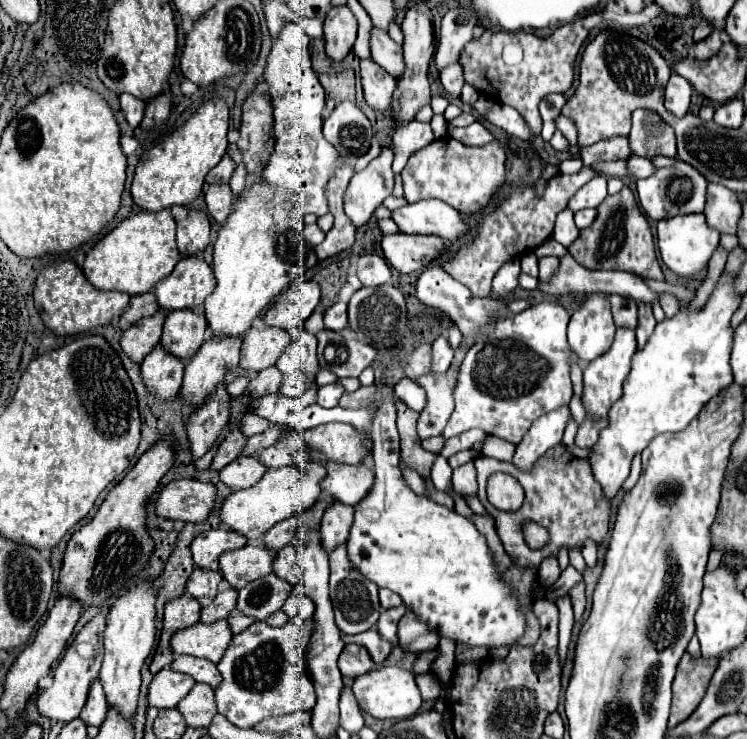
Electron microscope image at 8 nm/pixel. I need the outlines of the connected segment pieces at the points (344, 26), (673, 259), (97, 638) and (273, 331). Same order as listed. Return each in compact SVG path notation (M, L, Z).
M347 6L333 8L325 18L325 52L331 60L341 62L357 38L357 20Z
M685 214L685 216L673 216L657 222L657 244L661 252L661 260L669 270L683 278L693 278L695 274L703 272L709 264L709 258L713 256L715 248L719 246L719 232L715 228L709 228L703 214Z
M97 614L75 636L75 640L65 650L59 666L53 672L53 686L47 690L41 690L37 696L35 704L37 704L37 710L41 716L45 716L49 720L61 720L61 722L71 722L73 718L79 716L79 712L83 710L83 704L87 700L89 684L93 682L93 678L99 676L104 655L103 630L105 630L105 616Z
M251 328L243 338L239 366L249 372L261 372L277 362L289 346L289 334L277 328Z

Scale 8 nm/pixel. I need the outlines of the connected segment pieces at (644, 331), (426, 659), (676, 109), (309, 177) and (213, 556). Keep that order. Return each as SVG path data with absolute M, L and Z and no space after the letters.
M637 304L639 306L639 324L635 328L637 332L637 344L645 344L647 336L651 336L653 328L655 328L655 318L651 312L651 304Z
M431 650L431 652L423 652L421 656L417 656L415 664L413 664L413 674L425 674L431 670L431 662L435 660L437 652Z
M671 74L665 88L665 108L675 116L685 116L691 104L691 84L679 74Z
M287 22L287 24L281 28L279 36L277 36L277 38L271 38L271 52L269 52L269 56L267 56L267 66L265 66L265 70L263 70L263 80L265 80L267 86L269 86L271 102L273 102L273 108L275 108L275 112L273 112L273 118L275 118L275 148L273 148L269 160L267 160L265 168L263 168L263 176L265 176L265 180L269 180L271 184L281 186L281 188L289 194L289 200L293 202L293 206L303 214L303 222L304 217L307 214L323 216L323 214L327 214L327 200L325 200L325 192L323 192L323 190L325 190L325 184L327 184L329 176L331 176L333 170L335 170L335 158L337 158L337 152L329 152L329 156L325 156L325 138L323 138L323 134L321 134L321 124L323 124L323 120L321 120L321 110L323 110L323 106L325 106L325 90L323 90L323 86L319 84L317 74L315 74L313 68L311 68L311 58L309 58L309 38L307 38L307 34L301 30L301 26L299 26L297 22Z
M229 528L203 532L191 544L195 566L201 570L217 570L219 556L223 552L243 548L245 544L247 544L247 538L239 536L237 532L229 532Z

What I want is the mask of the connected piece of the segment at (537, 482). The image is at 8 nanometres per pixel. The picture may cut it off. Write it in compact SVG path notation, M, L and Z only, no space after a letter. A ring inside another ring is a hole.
M563 444L553 446L549 452L545 452L533 464L531 470L525 470L525 472L519 470L517 466L513 466L511 462L501 462L501 460L495 460L495 458L489 458L489 456L477 456L473 462L475 462L475 468L477 468L477 486L479 486L477 498L481 500L485 510L495 518L497 534L499 534L507 554L513 558L515 564L521 564L521 566L537 564L537 568L539 568L541 560L547 558L547 556L557 556L561 546L567 546L567 548L577 546L577 548L581 548L587 538L593 538L597 544L605 540L605 536L609 532L611 502L605 500L601 486L595 482L589 462L569 454ZM497 470L507 472L513 478L517 478L519 484L525 490L525 502L515 512L497 510L487 500L485 484L487 484L487 478ZM527 520L533 520L533 522L541 524L549 532L547 544L543 548L539 548L539 550L531 550L523 540L521 524L527 522Z

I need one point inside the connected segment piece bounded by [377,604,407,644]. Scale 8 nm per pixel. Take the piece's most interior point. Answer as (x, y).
(387, 624)

